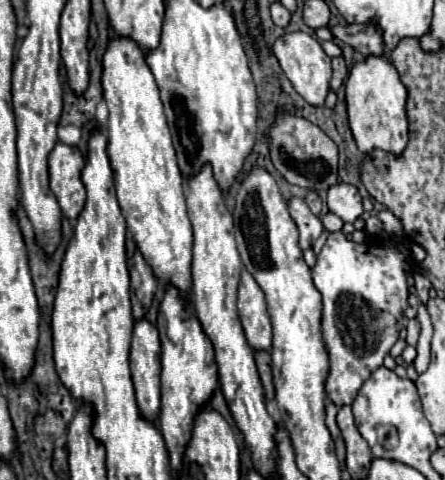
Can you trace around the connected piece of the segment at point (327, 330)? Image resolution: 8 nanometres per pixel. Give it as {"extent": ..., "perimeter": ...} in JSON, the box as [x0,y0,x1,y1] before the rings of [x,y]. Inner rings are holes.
{"extent":[312,232,416,408],"perimeter":[[[330,232],[318,262],[312,268],[314,286],[322,294],[322,334],[330,354],[330,374],[326,380],[328,398],[340,408],[352,404],[360,386],[368,376],[382,366],[384,356],[398,340],[398,320],[408,306],[408,274],[416,268],[406,250],[400,250],[392,240],[368,238],[356,244],[344,236],[344,232]],[[388,312],[396,318],[394,326],[382,322],[382,314]]]}

